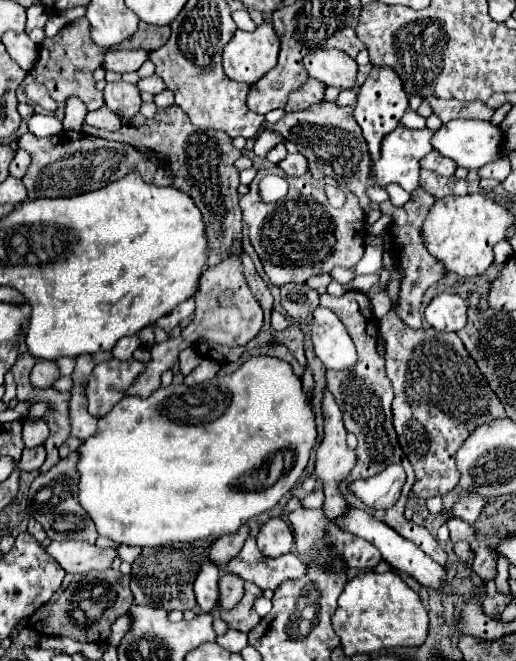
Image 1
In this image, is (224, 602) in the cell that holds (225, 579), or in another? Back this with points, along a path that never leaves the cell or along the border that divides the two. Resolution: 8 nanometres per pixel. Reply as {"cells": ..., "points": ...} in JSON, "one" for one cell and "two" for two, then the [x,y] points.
{"cells":"one","points":[[224,591]]}

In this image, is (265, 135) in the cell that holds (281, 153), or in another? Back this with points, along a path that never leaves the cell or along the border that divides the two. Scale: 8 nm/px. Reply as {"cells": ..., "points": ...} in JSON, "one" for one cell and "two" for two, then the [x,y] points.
{"cells":"two","points":[[264,161],[265,157],[268,155],[268,152],[270,152],[272,148],[275,148],[278,144],[280,144],[280,142],[283,142],[284,140]]}

